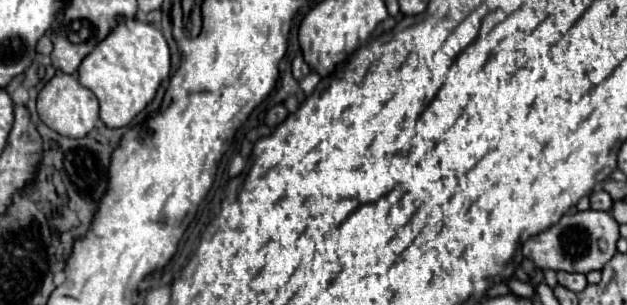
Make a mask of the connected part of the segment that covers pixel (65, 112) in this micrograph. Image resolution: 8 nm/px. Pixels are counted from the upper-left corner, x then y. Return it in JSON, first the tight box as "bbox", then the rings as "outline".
{"bbox":[37,72,99,138],"outline":[[[57,72],[39,92],[37,96],[37,112],[39,118],[55,132],[69,136],[69,138],[81,138],[89,134],[95,128],[95,122],[99,118],[99,102],[91,90],[81,86],[75,74],[63,74]]]}

